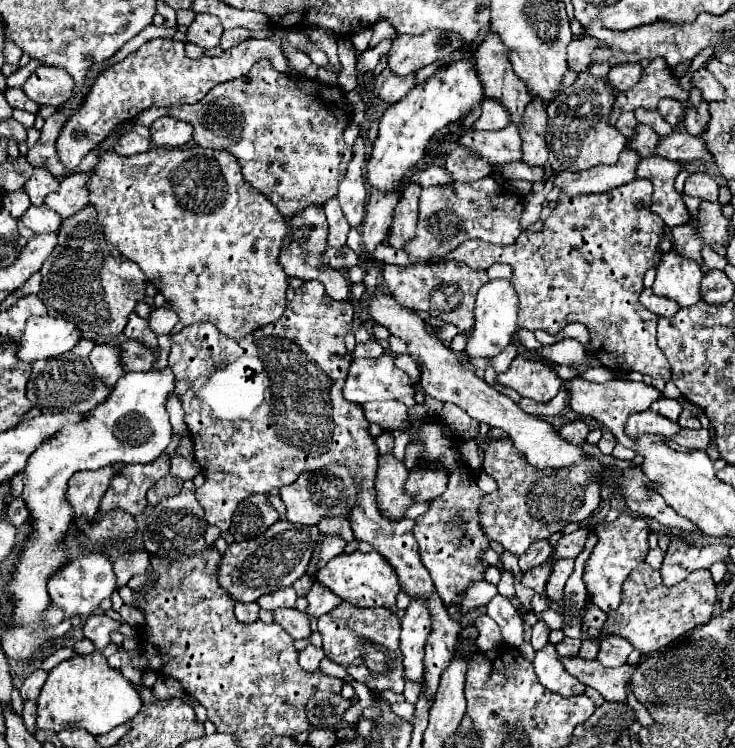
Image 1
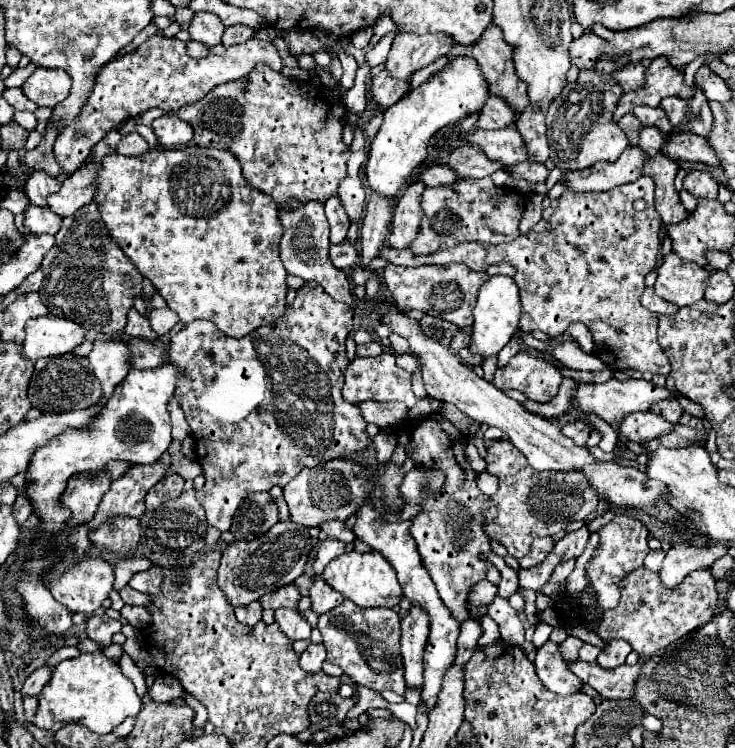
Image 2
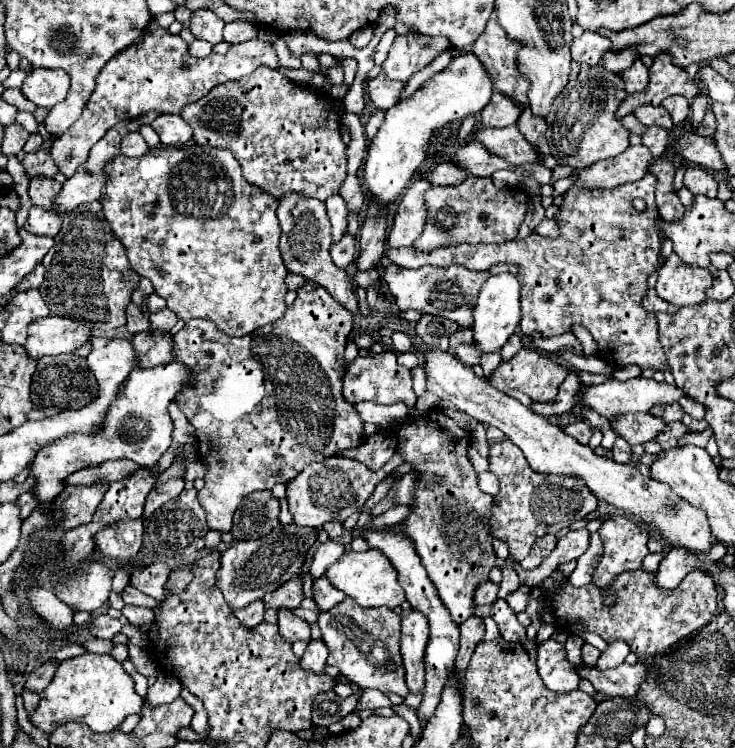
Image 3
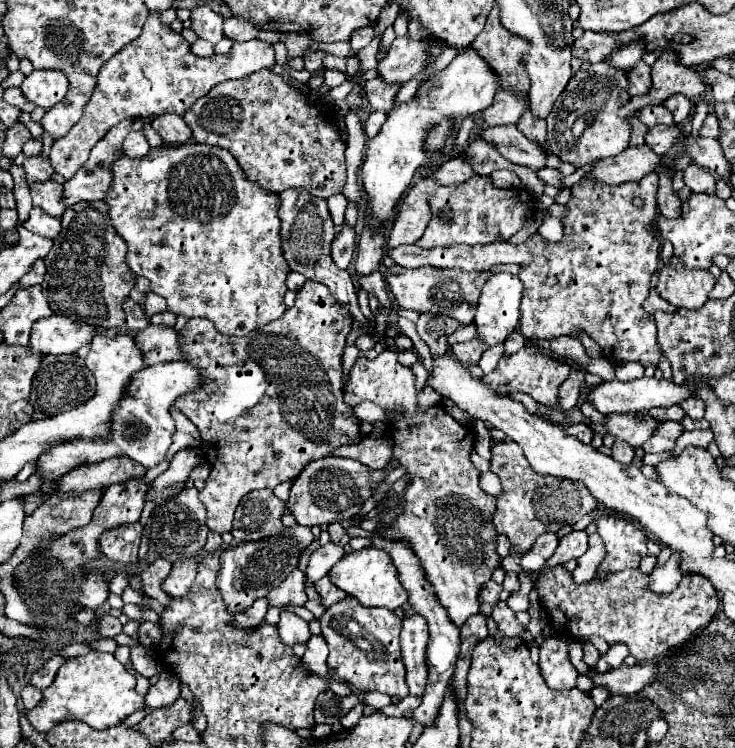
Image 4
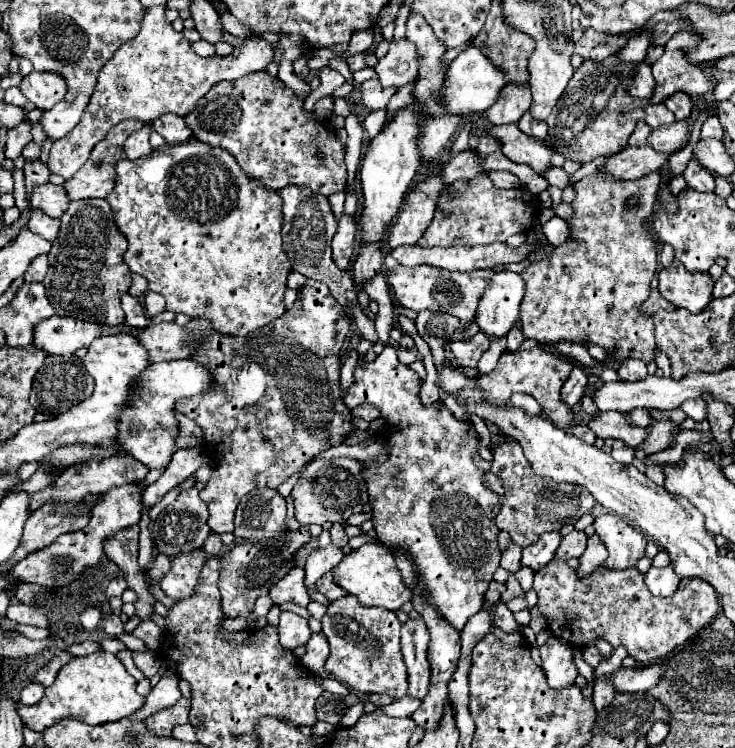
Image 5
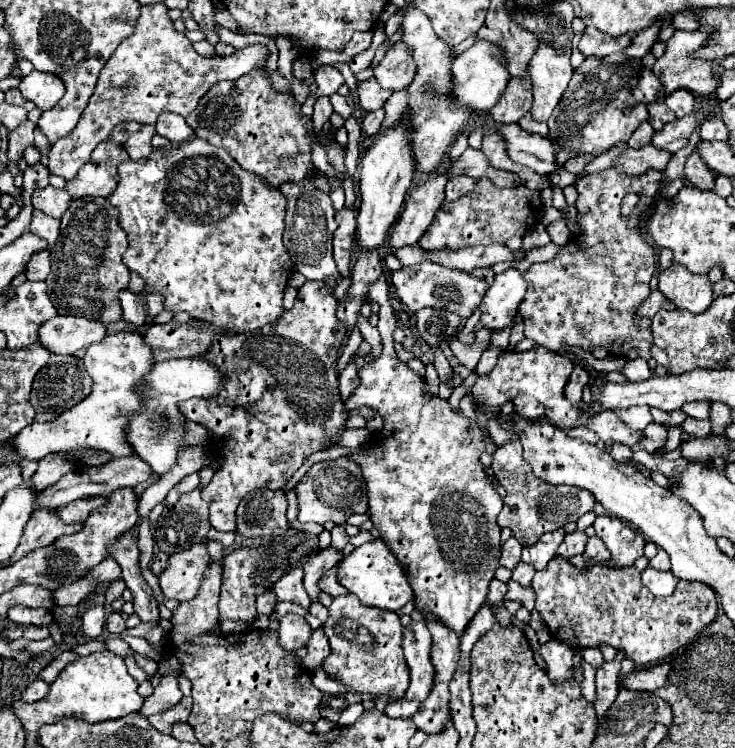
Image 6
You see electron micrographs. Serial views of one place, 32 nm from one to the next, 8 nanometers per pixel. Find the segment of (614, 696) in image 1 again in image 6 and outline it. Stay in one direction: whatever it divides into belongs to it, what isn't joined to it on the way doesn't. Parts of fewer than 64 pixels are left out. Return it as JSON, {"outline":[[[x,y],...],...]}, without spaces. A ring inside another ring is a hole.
{"outline":[[[658,664],[658,666],[652,666],[652,668],[644,668],[644,670],[632,670],[624,678],[618,676],[618,686],[626,688],[626,690],[652,692],[666,682],[668,672],[670,672],[670,664]]]}

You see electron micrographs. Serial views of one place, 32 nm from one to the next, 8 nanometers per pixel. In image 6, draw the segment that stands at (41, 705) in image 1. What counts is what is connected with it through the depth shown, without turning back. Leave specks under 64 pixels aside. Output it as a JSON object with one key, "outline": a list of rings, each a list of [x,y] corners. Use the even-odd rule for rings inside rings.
{"outline":[[[94,652],[70,662],[52,682],[48,694],[42,700],[32,704],[18,700],[12,704],[12,710],[16,712],[16,716],[20,716],[24,728],[32,732],[38,732],[44,724],[54,724],[66,716],[82,718],[88,724],[96,724],[138,712],[144,704],[144,698],[136,692],[136,688],[138,682],[126,672],[126,664],[120,656],[112,652]]]}

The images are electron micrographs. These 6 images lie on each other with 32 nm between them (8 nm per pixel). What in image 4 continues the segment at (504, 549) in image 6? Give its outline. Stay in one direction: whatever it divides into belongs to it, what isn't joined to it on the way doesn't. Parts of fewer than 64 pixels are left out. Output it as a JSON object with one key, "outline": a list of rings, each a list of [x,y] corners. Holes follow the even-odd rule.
{"outline":[[[510,552],[507,557],[501,560],[501,567],[505,571],[522,572],[522,567],[520,567],[520,558],[518,554],[514,552]]]}

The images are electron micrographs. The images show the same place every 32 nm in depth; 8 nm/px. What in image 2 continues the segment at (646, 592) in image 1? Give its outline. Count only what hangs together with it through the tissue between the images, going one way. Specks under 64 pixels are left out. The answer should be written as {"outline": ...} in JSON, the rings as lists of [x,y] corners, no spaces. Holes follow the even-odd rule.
{"outline":[[[636,568],[620,582],[620,604],[614,610],[602,612],[602,622],[596,626],[596,634],[602,640],[622,638],[626,640],[642,658],[676,642],[684,634],[708,624],[716,610],[716,582],[710,570],[694,570],[678,586],[664,588],[660,584],[658,572],[648,568]]]}

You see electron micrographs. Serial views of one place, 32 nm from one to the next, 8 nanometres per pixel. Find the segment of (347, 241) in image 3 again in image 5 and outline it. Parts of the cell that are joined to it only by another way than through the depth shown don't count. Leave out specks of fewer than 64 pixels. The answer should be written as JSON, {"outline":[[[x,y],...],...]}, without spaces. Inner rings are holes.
{"outline":[[[342,216],[338,224],[338,232],[332,240],[332,258],[340,270],[348,270],[348,264],[354,254],[356,244],[356,222],[350,216]]]}

